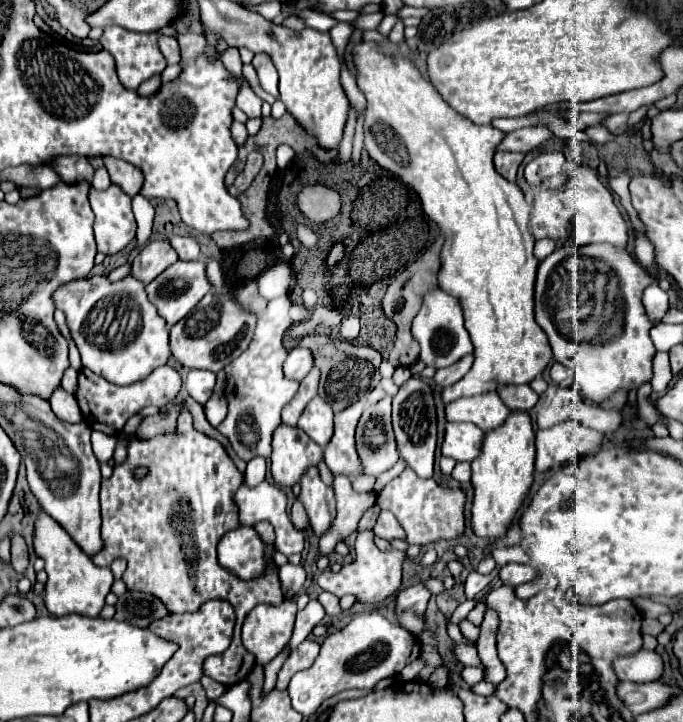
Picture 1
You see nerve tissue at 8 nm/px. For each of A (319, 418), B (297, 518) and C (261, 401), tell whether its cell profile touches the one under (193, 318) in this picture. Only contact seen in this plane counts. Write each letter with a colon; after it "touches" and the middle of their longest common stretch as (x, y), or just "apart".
A: apart
B: apart
C: touches (247, 345)

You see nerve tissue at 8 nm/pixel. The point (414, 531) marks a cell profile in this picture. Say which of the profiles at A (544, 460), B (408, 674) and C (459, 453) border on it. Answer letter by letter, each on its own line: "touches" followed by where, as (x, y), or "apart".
A: apart
B: apart
C: apart

